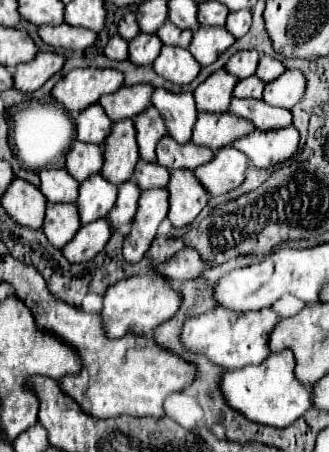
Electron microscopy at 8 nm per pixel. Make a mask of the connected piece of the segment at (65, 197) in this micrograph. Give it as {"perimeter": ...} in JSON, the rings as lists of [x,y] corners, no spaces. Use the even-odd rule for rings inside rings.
{"perimeter":[[[40,170],[40,188],[48,202],[76,202],[80,184],[68,170]]]}

